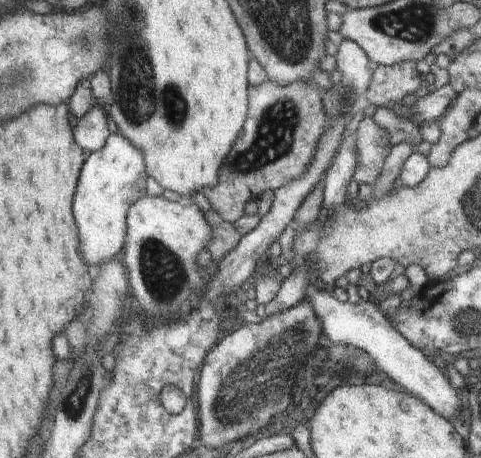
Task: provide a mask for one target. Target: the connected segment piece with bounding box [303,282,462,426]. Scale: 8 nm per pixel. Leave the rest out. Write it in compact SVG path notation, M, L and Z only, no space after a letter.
M315 282L308 284L303 300L306 298L310 300L310 306L318 316L322 332L328 340L363 349L374 360L379 371L386 373L394 382L404 386L411 395L430 406L434 412L458 426L455 419L462 410L462 402L456 389L452 388L448 375L442 373L420 350L416 350L398 330L394 330L372 300L360 300L357 304L341 302L333 293L321 289Z

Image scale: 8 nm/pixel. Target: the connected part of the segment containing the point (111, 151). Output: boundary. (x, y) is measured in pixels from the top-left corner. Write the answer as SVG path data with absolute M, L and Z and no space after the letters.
M110 133L105 146L90 153L82 166L82 182L74 194L74 218L82 226L82 246L86 246L86 262L95 270L108 258L116 258L124 246L126 212L146 196L147 172L145 157L133 143L120 133Z

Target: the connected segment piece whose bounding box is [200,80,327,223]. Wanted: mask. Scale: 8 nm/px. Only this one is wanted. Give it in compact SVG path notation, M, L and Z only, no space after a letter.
M312 81L272 86L264 82L250 88L250 110L238 140L226 154L218 182L212 188L200 188L212 210L226 222L234 223L244 215L244 204L264 190L276 192L292 180L302 178L314 158L318 140L326 134L327 120L322 112L319 86Z

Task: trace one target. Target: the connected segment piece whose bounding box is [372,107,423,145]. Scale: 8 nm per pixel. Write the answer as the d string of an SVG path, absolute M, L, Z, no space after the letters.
M386 107L378 108L372 118L380 128L384 128L388 132L390 142L393 145L398 145L405 141L417 145L423 141L420 125L401 118Z

